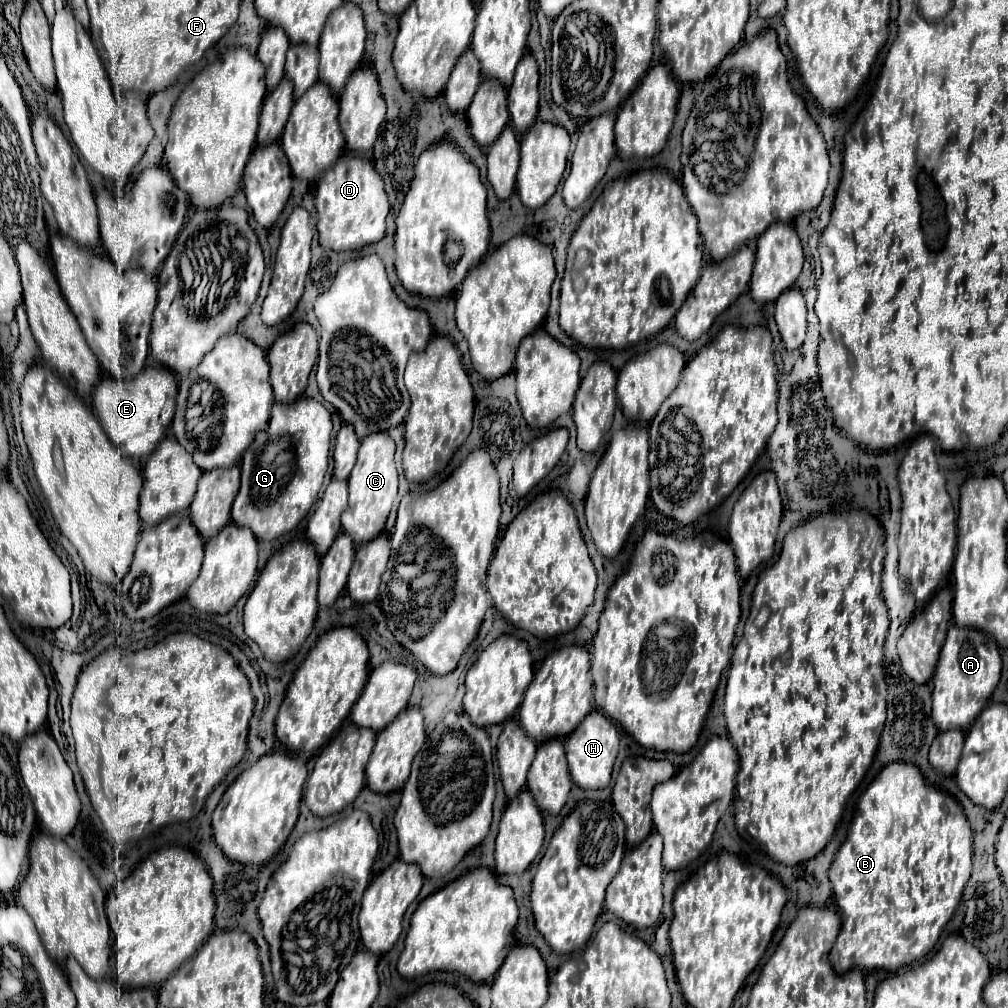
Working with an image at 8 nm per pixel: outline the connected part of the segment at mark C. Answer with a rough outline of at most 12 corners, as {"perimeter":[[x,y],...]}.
{"perimeter":[[360,441],[342,531],[356,545],[384,531],[398,491],[396,443]]}

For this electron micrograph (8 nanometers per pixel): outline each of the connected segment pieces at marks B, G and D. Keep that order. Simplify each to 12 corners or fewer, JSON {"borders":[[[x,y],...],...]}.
{"borders":[[[886,765],[830,867],[834,971],[926,957],[970,879],[962,805]],[[274,403],[240,459],[232,521],[292,531],[328,469],[330,411]],[[350,151],[316,185],[320,245],[380,241],[390,205],[372,161]]]}

